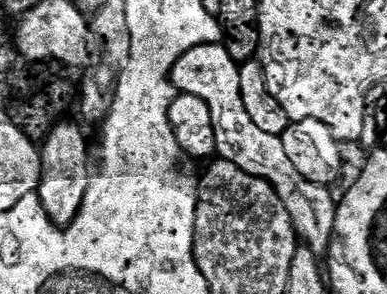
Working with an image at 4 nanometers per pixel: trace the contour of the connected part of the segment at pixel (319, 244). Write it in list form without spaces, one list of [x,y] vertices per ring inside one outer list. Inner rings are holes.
[[[222,43],[192,47],[192,51],[185,53],[175,63],[170,80],[174,82],[175,90],[196,95],[204,99],[204,103],[208,103],[216,127],[217,156],[223,161],[236,163],[236,167],[267,181],[278,192],[279,199],[292,215],[294,230],[298,232],[299,238],[312,247],[315,253],[325,254],[330,242],[334,240],[338,201],[330,194],[333,192],[327,186],[312,183],[304,179],[300,171],[296,171],[292,159],[288,159],[288,151],[284,151],[281,137],[268,135],[268,131],[260,131],[260,127],[252,123],[252,115],[248,115],[244,107],[242,71],[229,48]]]

